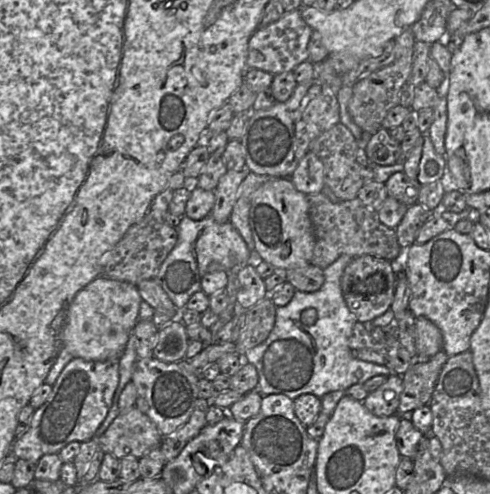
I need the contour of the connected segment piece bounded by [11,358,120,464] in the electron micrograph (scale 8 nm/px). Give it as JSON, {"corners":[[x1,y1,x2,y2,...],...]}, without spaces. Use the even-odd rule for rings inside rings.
{"corners":[[73,358,58,376,46,402,35,410,30,428,23,436,13,442,12,454,18,459,25,459,37,464,42,456,58,454,70,442,91,440,112,405,113,396,119,383,119,360,87,361,81,358]]}

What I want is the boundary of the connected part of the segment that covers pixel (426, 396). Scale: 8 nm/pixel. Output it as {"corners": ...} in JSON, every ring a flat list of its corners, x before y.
{"corners":[[440,351,427,362,414,360,402,375,403,391,396,414,412,412,416,408,429,405,441,368,447,359,448,355]]}

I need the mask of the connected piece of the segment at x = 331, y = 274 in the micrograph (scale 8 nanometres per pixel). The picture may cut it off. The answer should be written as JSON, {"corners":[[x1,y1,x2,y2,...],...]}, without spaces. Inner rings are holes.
{"corners":[[341,255,323,269,325,280,318,291,307,293,295,290,287,305,276,307,275,323,267,339,241,356,255,366,260,394,284,394,292,400,303,394,322,398,329,392,345,391,354,384,364,384,373,376,382,374,388,377,393,373,386,364,355,358,349,347,349,338,358,320,344,300,341,277,353,258,356,257],[308,308,314,308,318,314,312,326,306,326,300,320,302,311]]}

